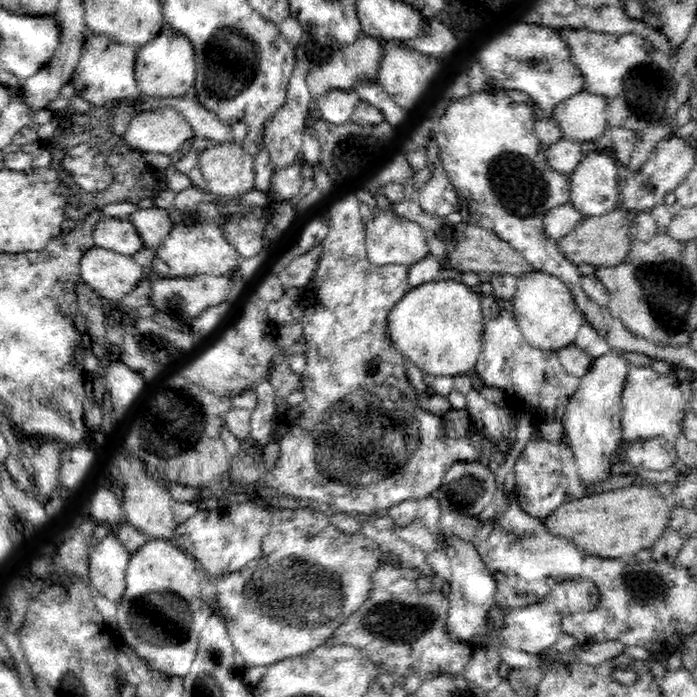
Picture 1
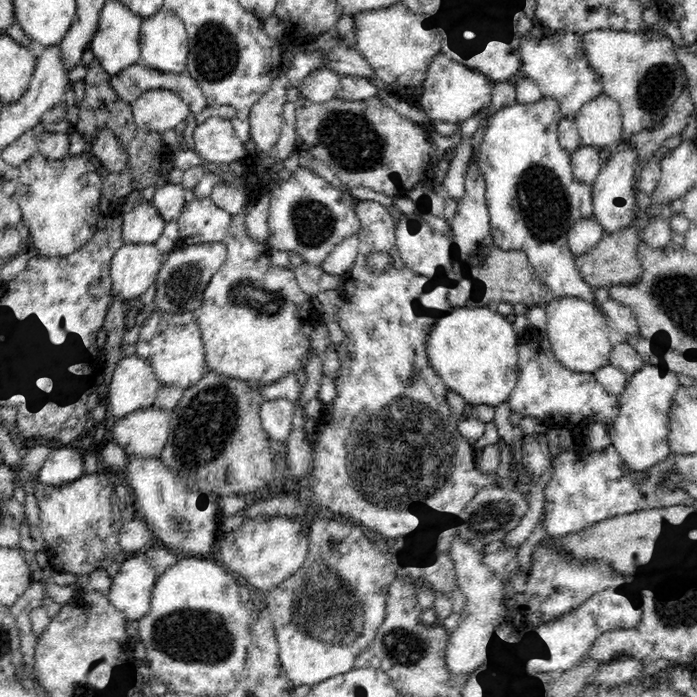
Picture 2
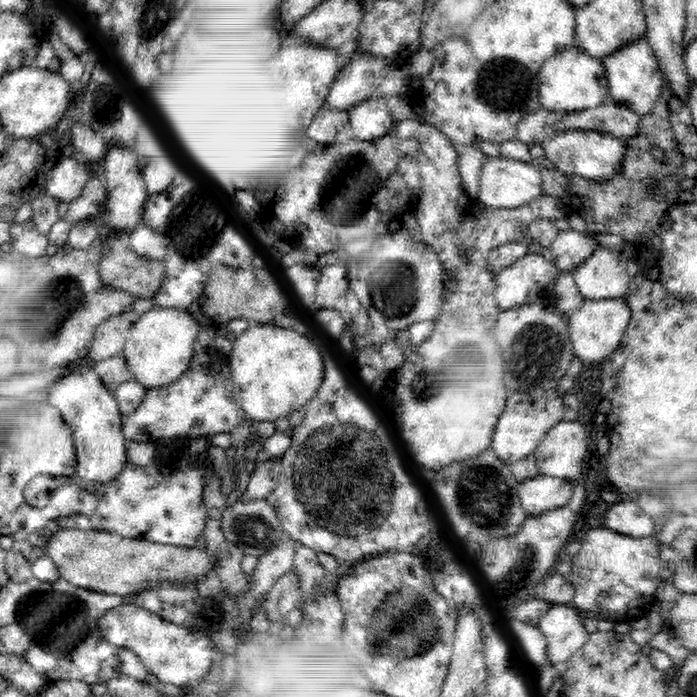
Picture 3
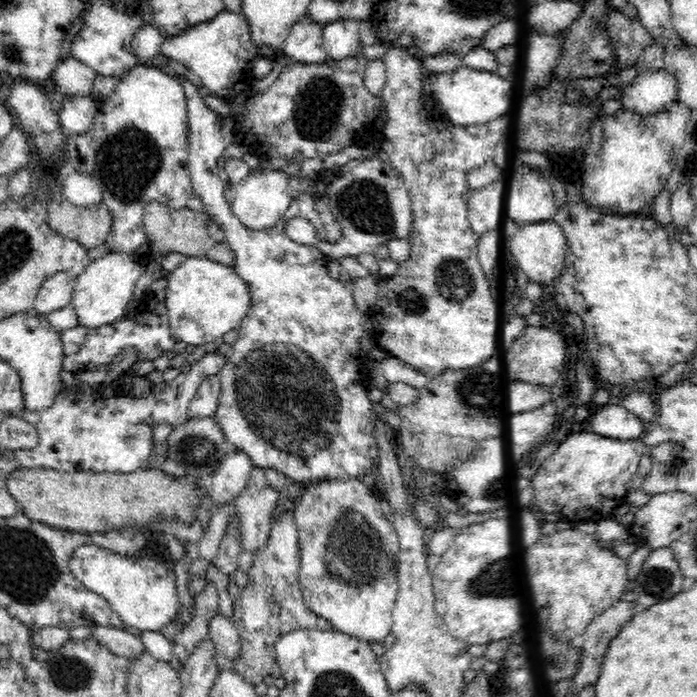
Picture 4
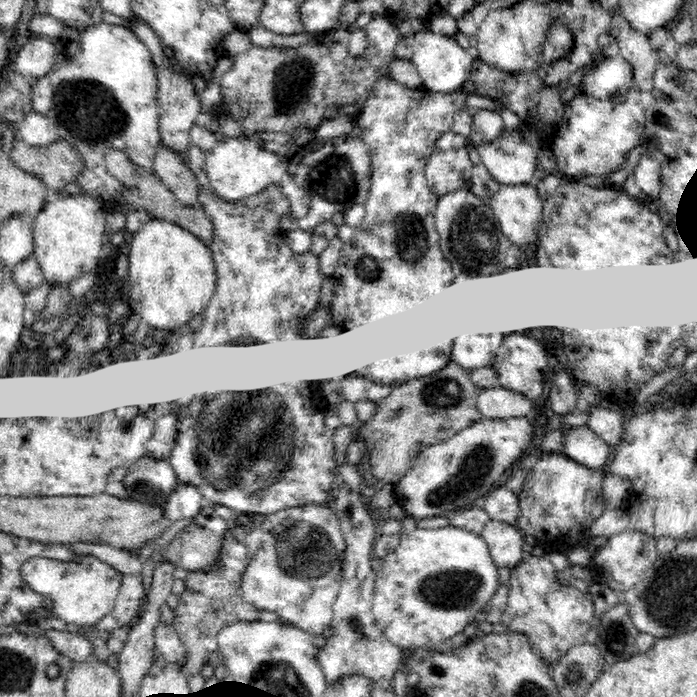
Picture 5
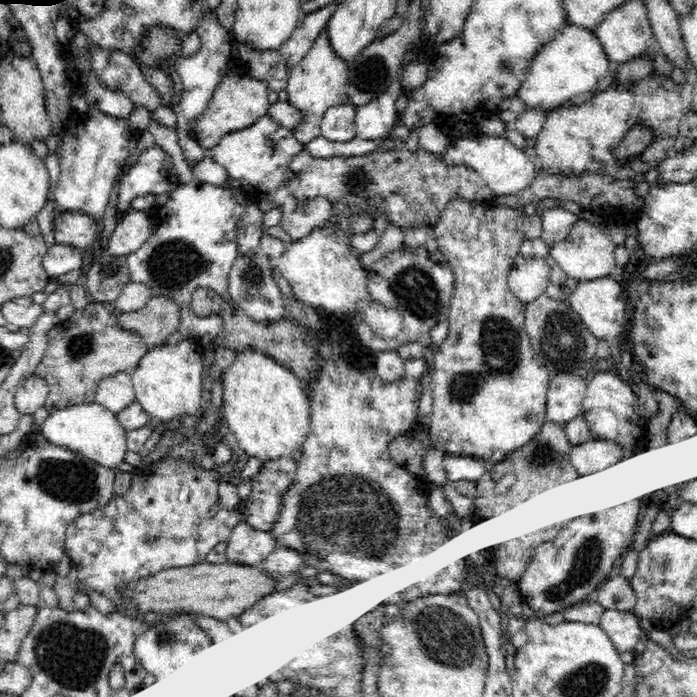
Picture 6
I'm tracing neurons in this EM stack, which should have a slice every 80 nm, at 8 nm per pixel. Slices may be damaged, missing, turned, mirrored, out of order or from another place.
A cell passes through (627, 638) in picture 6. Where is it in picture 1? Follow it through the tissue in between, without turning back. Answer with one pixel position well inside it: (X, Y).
(108, 567)

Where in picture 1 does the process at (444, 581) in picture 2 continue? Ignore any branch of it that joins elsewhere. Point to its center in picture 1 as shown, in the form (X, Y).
(423, 533)

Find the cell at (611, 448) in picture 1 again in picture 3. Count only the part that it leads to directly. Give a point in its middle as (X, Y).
(87, 406)

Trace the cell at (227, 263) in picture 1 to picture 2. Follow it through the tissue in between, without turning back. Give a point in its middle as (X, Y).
(202, 222)

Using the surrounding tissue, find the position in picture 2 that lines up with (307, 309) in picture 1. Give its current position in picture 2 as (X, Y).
(340, 300)

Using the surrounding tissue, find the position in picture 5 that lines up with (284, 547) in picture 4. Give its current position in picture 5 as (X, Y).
(226, 560)

